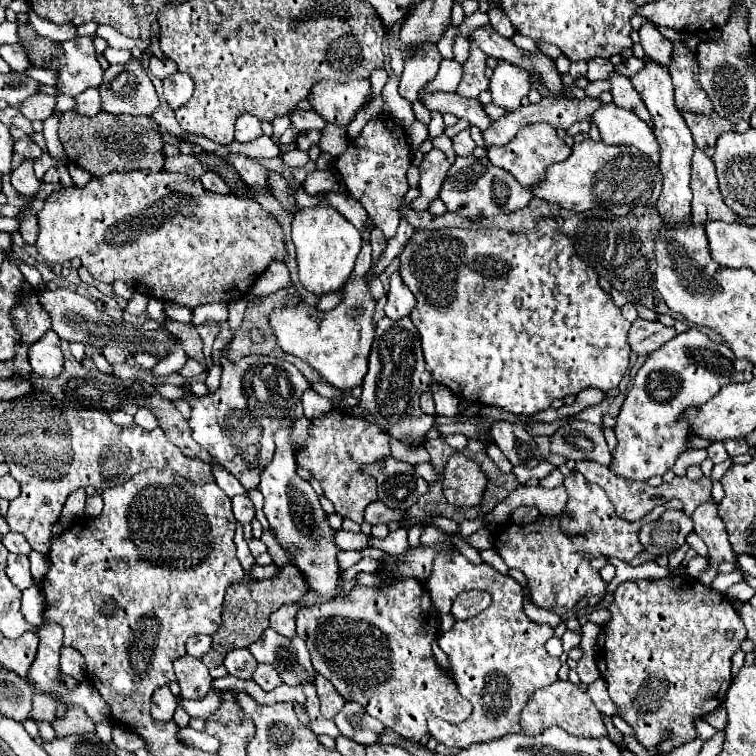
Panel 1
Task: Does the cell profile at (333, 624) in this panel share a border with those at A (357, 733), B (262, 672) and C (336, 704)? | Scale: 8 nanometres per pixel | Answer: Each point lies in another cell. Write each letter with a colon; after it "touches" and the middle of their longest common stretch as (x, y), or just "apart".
A: touches (367, 711)
B: apart
C: touches (332, 684)

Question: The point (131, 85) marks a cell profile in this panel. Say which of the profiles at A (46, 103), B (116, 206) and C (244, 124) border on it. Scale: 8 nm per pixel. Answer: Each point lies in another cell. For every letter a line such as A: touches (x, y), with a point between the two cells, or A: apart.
A: apart
B: apart
C: apart

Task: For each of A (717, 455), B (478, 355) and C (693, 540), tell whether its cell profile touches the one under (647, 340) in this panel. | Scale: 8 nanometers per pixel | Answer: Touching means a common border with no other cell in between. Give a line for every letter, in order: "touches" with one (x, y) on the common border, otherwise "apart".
A: apart
B: touches (627, 338)
C: apart

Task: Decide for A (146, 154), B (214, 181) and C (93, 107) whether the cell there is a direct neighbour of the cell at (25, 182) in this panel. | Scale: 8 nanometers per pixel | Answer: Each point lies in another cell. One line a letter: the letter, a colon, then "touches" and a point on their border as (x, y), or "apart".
A: apart
B: apart
C: apart

